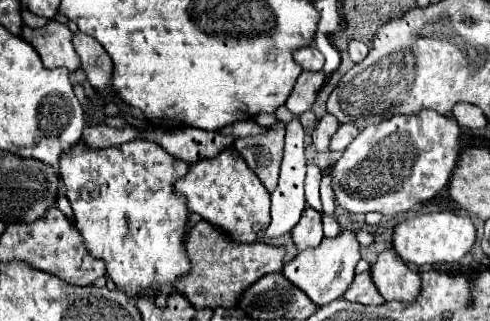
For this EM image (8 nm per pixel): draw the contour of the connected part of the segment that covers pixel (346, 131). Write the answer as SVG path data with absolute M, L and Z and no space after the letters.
M341 125L335 133L335 139L331 139L331 151L345 151L355 135L359 135L359 129L355 129L355 125Z

